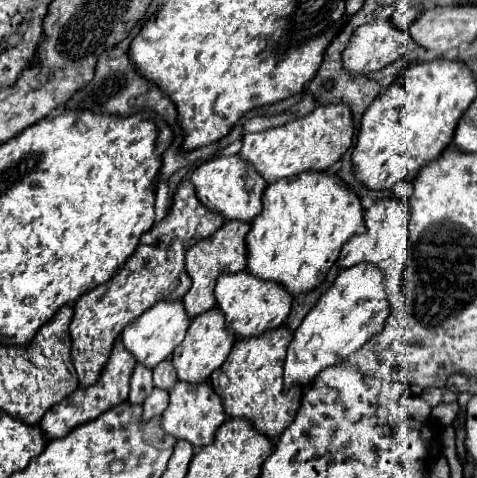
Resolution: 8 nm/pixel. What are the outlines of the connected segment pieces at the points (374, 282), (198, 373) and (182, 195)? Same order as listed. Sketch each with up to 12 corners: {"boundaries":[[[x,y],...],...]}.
{"boundaries":[[[380,268],[342,270],[294,332],[284,390],[384,328]],[[218,308],[196,316],[172,354],[178,380],[208,382],[234,336]],[[182,180],[168,214],[70,324],[80,388],[124,326],[190,288],[186,250],[224,220]]]}

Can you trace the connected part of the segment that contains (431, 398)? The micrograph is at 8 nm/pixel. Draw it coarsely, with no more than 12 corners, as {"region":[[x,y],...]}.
{"region":[[424,390],[420,396],[430,408],[442,402],[442,390]]}

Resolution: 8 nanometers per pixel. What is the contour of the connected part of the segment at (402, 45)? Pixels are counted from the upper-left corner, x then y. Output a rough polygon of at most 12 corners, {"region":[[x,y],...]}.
{"region":[[364,24],[342,52],[350,76],[370,76],[406,54],[408,32]]}

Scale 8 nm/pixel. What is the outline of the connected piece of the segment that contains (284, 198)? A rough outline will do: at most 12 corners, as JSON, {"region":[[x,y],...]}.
{"region":[[336,176],[264,190],[244,270],[318,288],[366,226]]}

